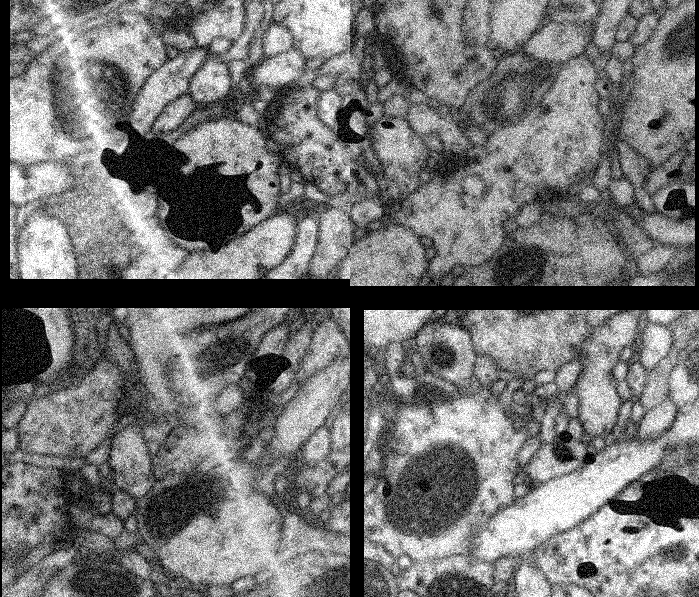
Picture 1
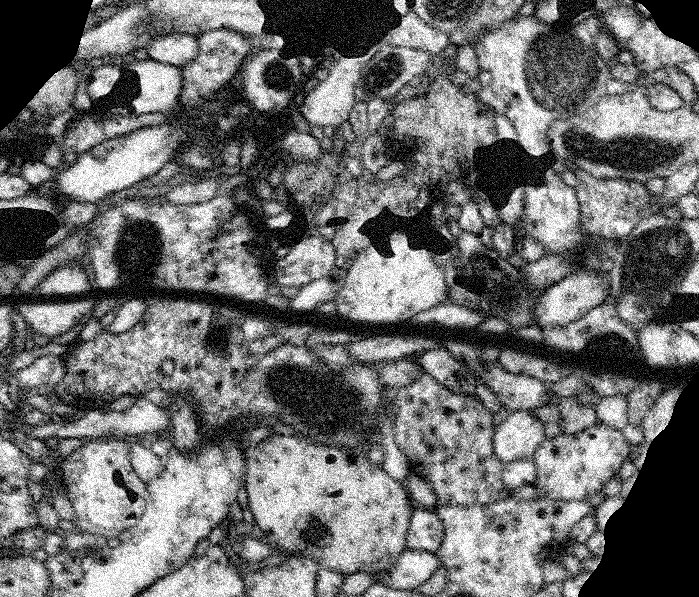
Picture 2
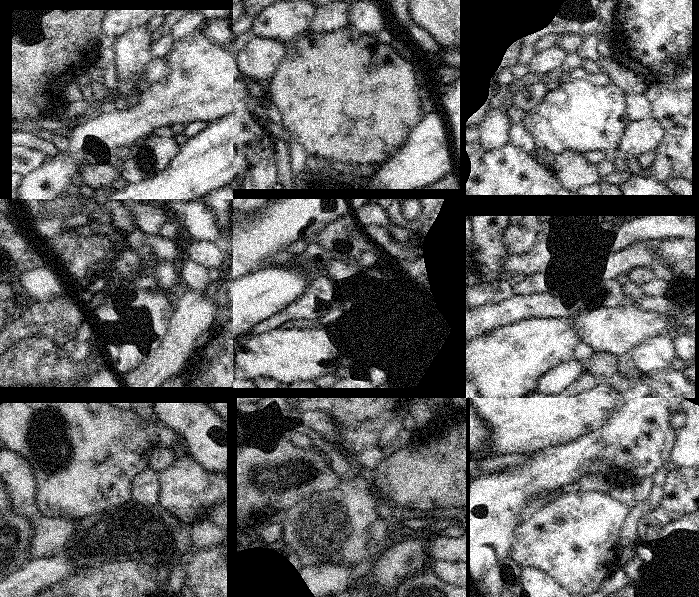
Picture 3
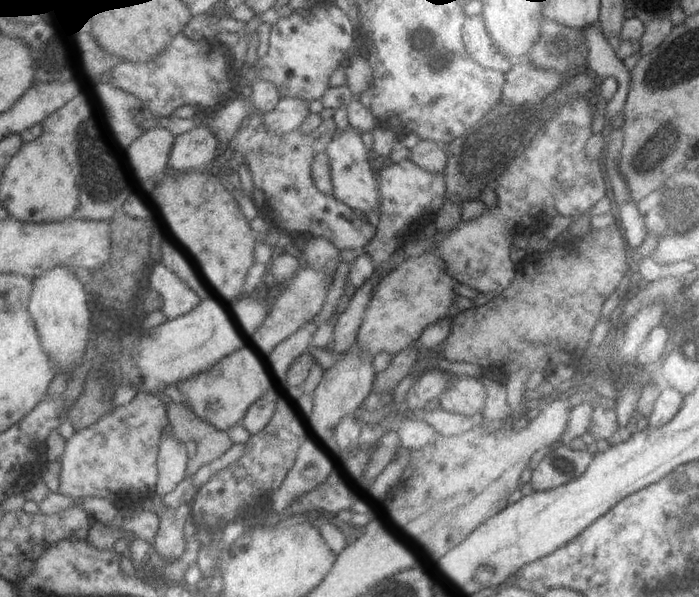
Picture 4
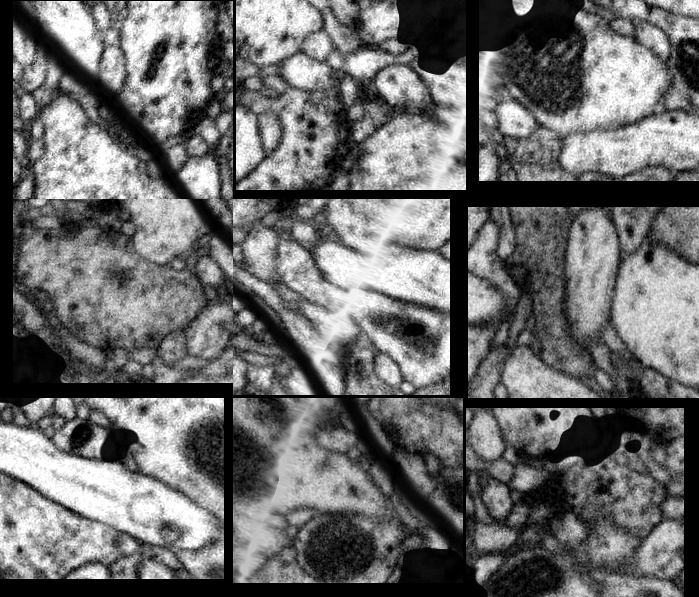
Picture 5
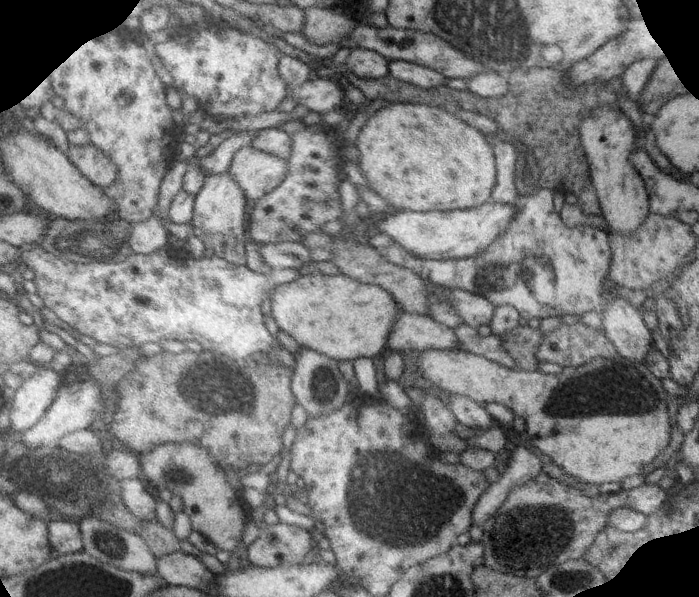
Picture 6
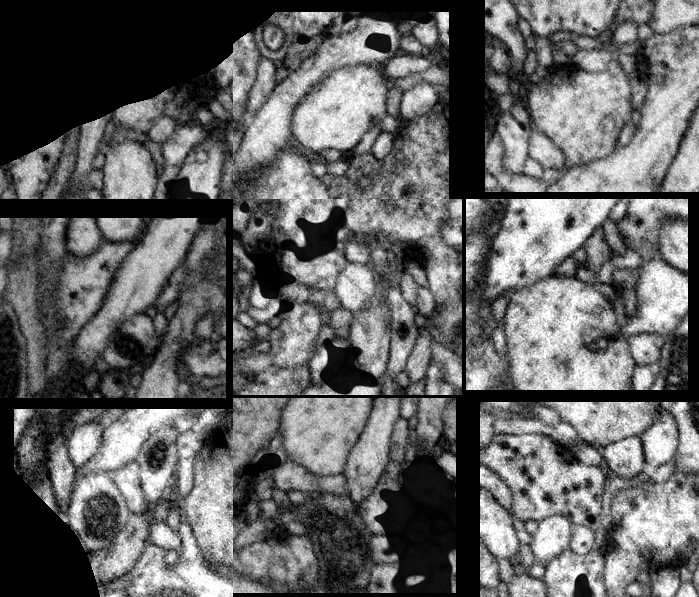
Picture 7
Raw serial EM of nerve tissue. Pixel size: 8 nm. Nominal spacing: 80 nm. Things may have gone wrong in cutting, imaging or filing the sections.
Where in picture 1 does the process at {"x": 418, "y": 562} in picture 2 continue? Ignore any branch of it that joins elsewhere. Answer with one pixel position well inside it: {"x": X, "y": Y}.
{"x": 172, "y": 79}

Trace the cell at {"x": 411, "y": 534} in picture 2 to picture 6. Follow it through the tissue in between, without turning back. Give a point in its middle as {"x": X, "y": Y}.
{"x": 366, "y": 64}

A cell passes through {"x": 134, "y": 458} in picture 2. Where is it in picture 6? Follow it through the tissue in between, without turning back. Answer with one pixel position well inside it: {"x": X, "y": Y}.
{"x": 624, "y": 326}

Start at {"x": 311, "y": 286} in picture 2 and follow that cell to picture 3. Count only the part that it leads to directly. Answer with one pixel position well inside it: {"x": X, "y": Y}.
{"x": 554, "y": 381}

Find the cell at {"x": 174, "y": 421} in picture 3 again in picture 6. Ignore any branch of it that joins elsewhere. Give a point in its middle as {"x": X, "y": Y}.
{"x": 259, "y": 172}

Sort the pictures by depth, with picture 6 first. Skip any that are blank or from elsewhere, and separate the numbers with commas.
6, 1, 5, 4, 3, 7, 2

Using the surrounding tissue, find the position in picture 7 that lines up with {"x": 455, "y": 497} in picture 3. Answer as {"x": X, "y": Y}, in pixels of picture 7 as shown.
{"x": 203, "y": 486}

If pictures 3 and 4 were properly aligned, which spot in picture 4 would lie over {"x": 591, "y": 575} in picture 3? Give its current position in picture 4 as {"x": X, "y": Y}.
{"x": 138, "y": 487}

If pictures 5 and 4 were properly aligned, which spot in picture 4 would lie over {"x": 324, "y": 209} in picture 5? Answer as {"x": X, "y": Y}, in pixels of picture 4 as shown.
{"x": 260, "y": 248}

